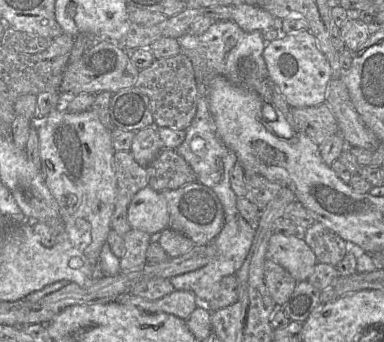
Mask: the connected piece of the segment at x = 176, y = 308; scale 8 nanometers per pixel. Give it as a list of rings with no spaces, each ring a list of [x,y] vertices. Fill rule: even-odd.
[[[175,290],[169,295],[154,301],[145,300],[131,294],[120,296],[116,301],[144,312],[168,313],[183,320],[186,320],[200,304],[194,293],[186,290]]]

